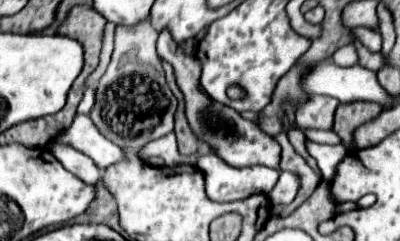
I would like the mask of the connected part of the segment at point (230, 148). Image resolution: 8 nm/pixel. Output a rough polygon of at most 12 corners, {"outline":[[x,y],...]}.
{"outline":[[168,30],[158,54],[174,68],[192,130],[236,168],[280,168],[280,144],[212,102],[200,60]]}

